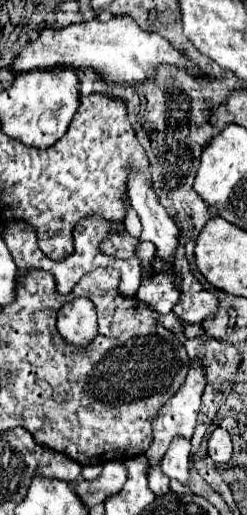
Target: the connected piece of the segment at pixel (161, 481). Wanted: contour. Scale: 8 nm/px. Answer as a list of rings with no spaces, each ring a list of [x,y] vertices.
[[[161,467],[149,471],[149,489],[155,495],[169,493],[169,477],[165,477],[165,473],[161,473]]]

